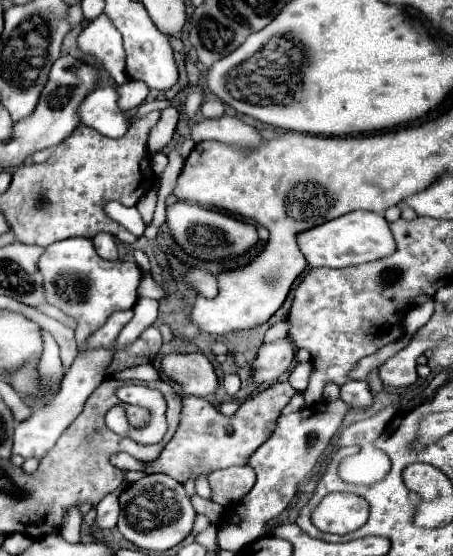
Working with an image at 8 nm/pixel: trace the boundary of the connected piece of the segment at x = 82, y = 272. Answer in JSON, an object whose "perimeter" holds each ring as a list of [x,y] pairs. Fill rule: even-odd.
{"perimeter":[[[65,239],[49,245],[39,259],[39,271],[43,275],[45,301],[77,321],[75,339],[79,347],[111,313],[131,309],[137,301],[141,269],[131,261],[101,259],[91,239]]]}

